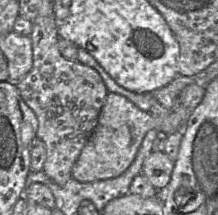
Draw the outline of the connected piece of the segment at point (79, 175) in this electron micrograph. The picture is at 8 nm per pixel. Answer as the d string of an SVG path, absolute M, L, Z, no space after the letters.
M108 92L97 125L72 168L72 178L80 182L93 182L120 176L134 161L149 130L153 129L169 135L185 129L192 111L176 105L168 110L170 114L167 116L155 117L140 110L126 97Z

